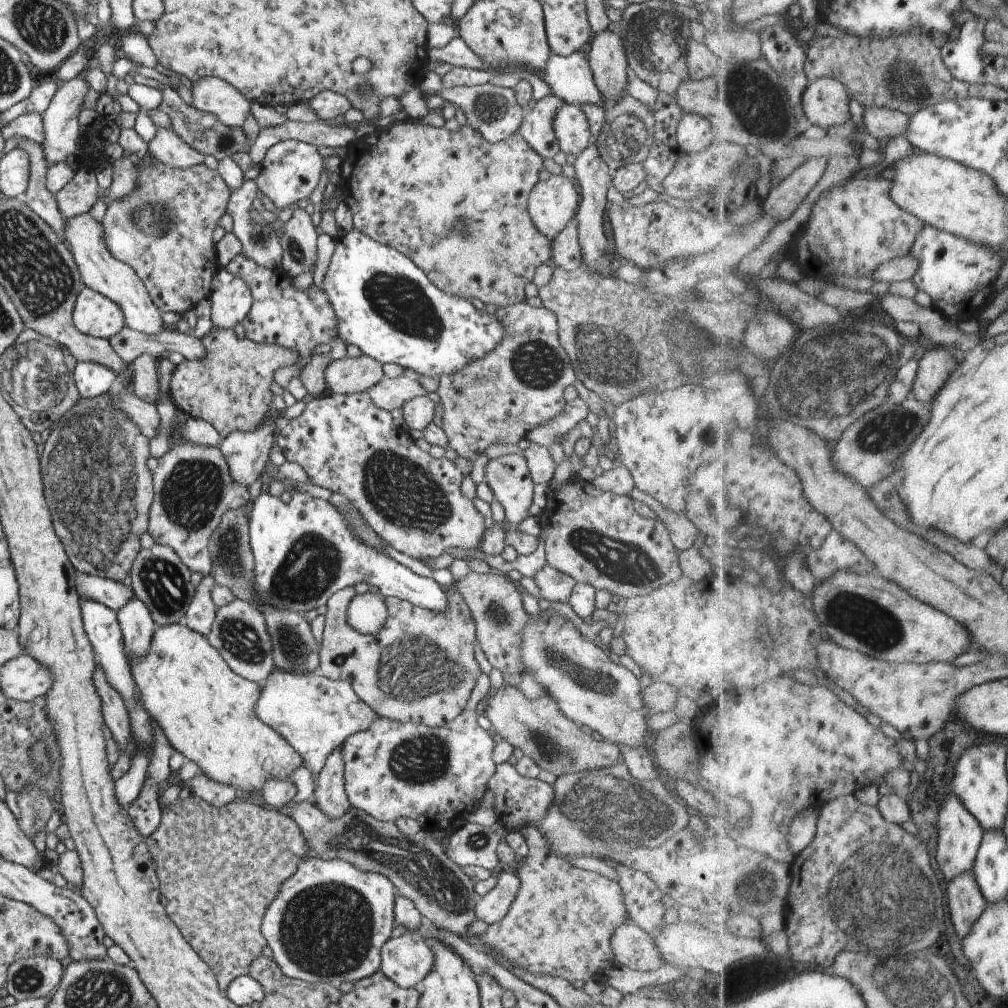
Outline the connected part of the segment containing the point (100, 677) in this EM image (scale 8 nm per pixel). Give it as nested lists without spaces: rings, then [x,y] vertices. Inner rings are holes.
[[[97,664],[92,682],[102,703],[103,723],[109,729],[116,745],[117,759],[110,768],[110,776],[114,781],[117,781],[125,775],[131,765],[131,757],[128,755],[130,729],[128,728],[126,709],[120,695],[107,685],[103,672]]]

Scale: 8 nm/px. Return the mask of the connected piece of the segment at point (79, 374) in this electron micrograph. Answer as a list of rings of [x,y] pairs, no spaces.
[[[77,362],[73,369],[73,382],[80,398],[90,399],[106,393],[117,378],[107,366],[95,362]]]

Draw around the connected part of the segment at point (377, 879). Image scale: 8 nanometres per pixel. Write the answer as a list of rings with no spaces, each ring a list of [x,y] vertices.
[[[312,857],[306,861],[299,860],[295,872],[284,880],[284,884],[281,884],[277,888],[277,896],[271,900],[263,912],[263,918],[260,926],[261,936],[265,939],[266,946],[269,946],[271,950],[273,962],[277,965],[277,968],[289,978],[301,979],[305,982],[323,982],[331,983],[333,986],[350,985],[355,981],[368,977],[373,974],[380,965],[380,948],[389,940],[390,932],[393,930],[393,905],[394,905],[395,888],[381,874],[371,874],[371,872],[359,872],[357,868],[353,868],[352,864],[347,864],[344,860],[321,860],[321,858]]]

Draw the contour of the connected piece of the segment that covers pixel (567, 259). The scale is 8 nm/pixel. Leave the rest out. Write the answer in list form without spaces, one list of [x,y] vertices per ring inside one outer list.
[[[572,217],[569,223],[559,232],[550,245],[549,264],[569,271],[582,264],[582,255],[578,244],[577,222]]]

